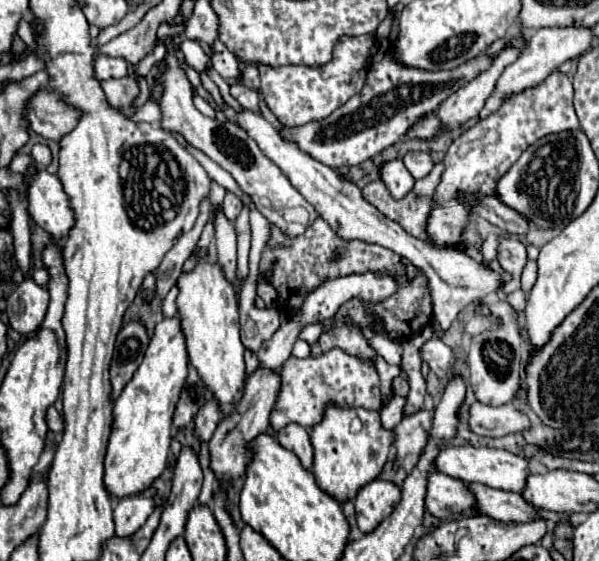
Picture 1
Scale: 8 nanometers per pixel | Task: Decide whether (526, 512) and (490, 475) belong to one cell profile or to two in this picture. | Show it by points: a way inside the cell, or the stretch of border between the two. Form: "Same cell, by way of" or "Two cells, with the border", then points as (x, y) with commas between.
Two cells, with the border (467, 484), (480, 483), (481, 485), (492, 487), (493, 489), (500, 489), (503, 491), (520, 493)

